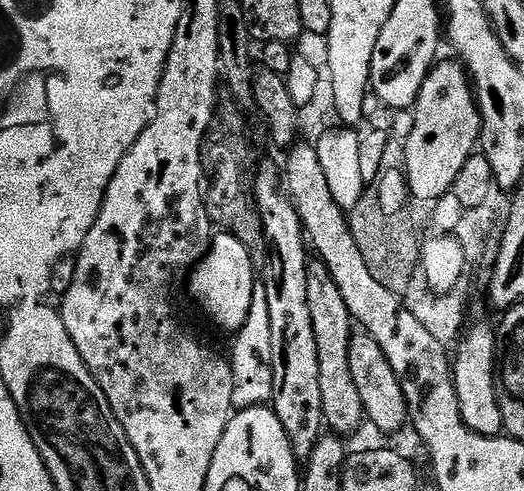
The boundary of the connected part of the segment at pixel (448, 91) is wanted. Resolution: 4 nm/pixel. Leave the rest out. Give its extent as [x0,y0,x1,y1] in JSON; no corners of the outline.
[404,63,480,202]

